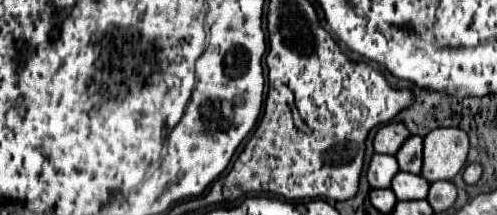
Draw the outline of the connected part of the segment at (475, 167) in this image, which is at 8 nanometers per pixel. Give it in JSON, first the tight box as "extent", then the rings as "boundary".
{"extent":[463,163,481,183],"boundary":[[[469,163],[465,169],[463,169],[463,181],[465,183],[477,183],[481,177],[481,165],[479,163]]]}

